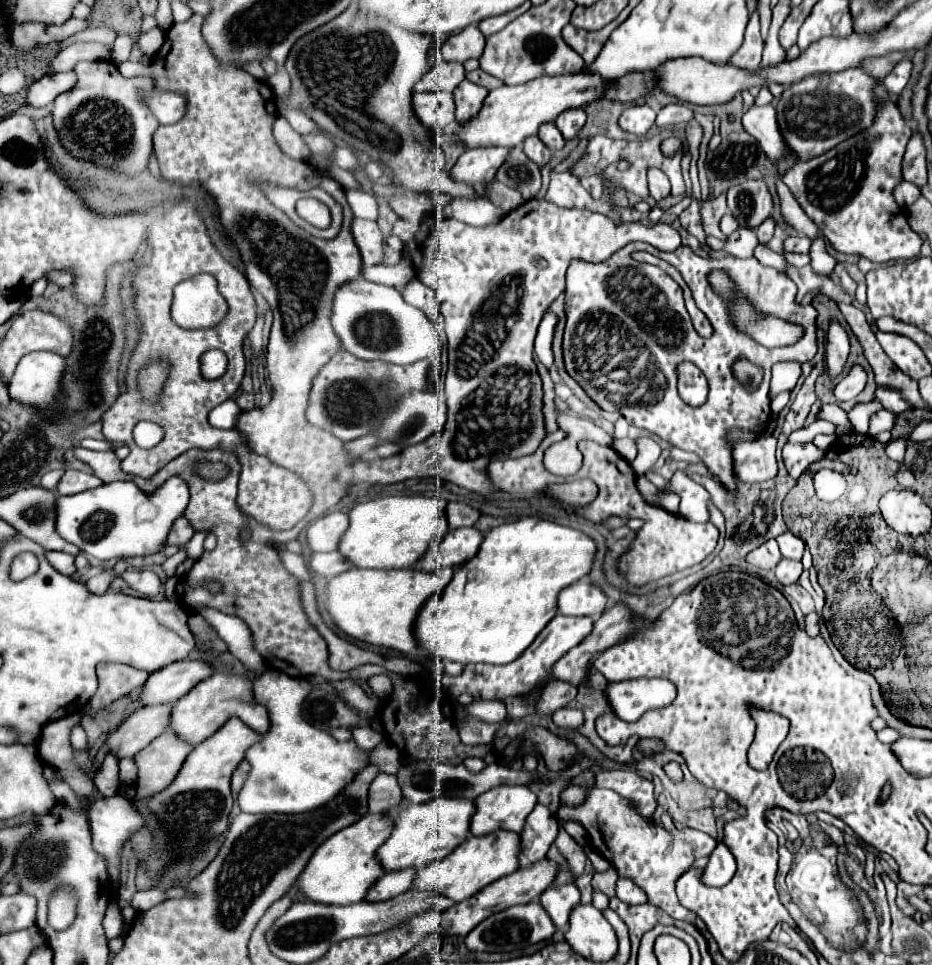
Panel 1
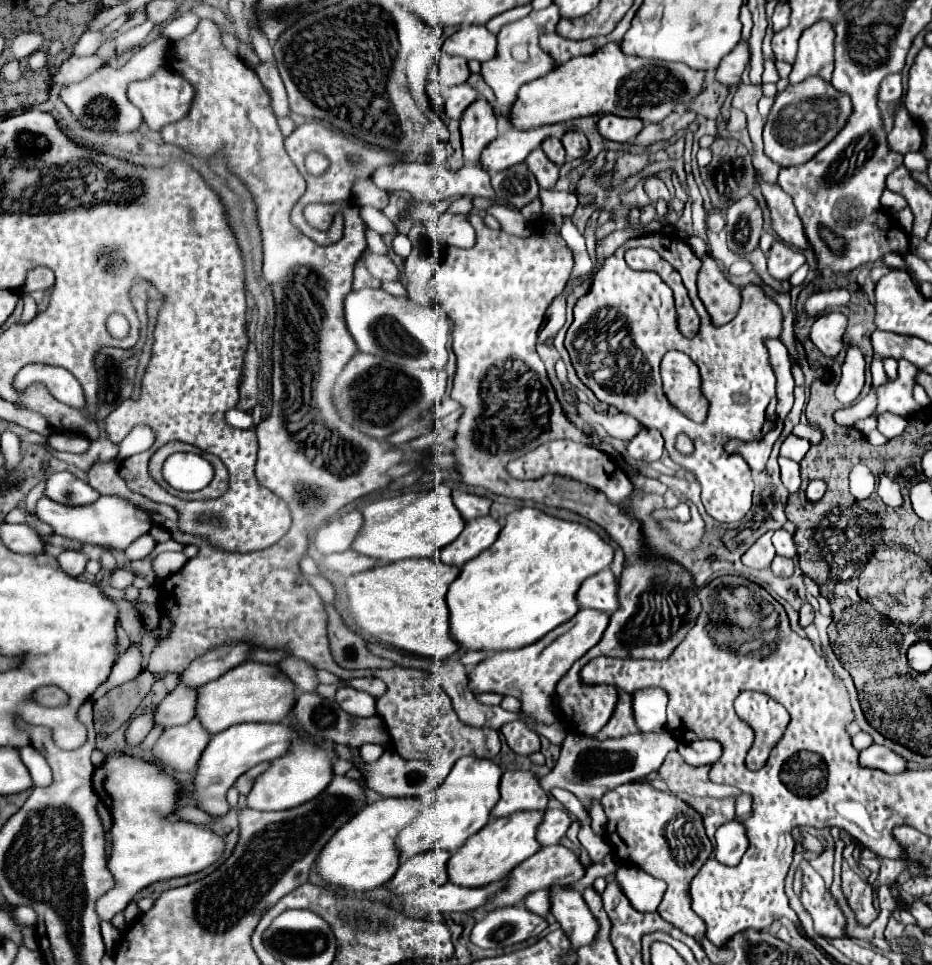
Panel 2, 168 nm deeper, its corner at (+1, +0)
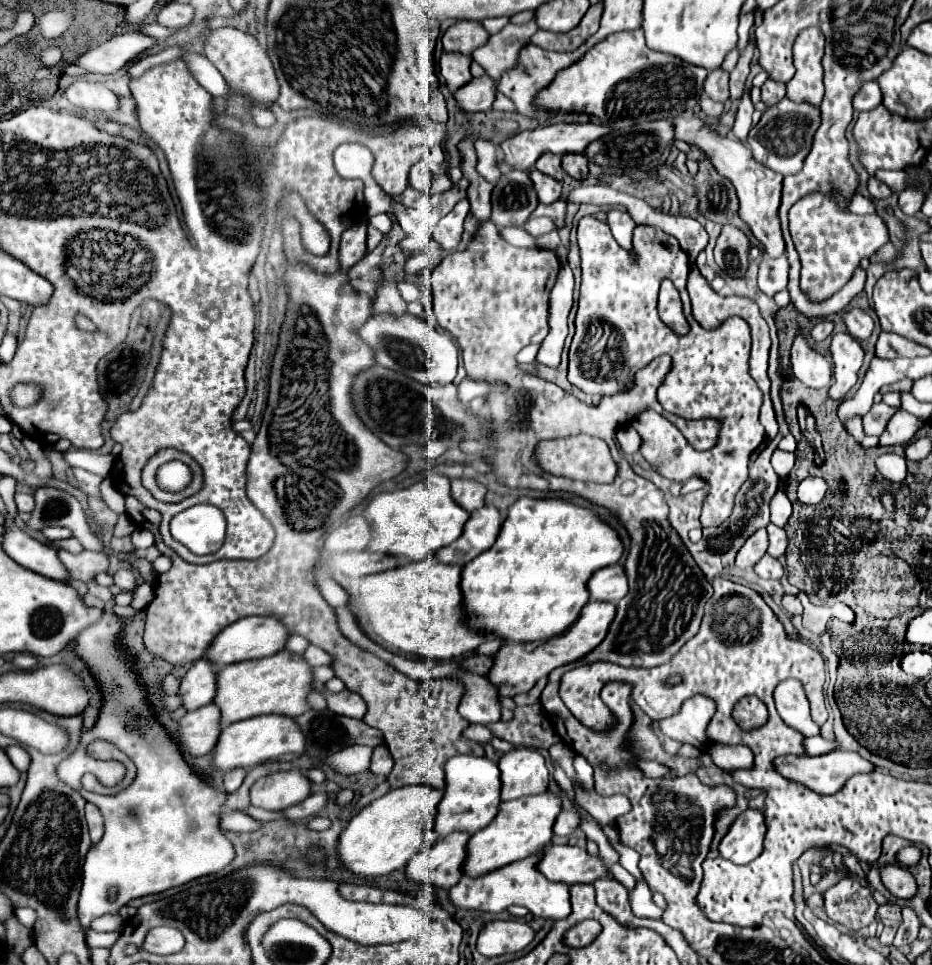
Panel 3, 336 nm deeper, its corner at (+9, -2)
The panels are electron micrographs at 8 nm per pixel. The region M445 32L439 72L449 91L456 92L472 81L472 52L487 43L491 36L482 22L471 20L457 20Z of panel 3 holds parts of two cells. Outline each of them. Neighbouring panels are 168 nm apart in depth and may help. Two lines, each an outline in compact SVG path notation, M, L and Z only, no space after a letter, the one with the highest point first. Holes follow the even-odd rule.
M457 20L442 37L444 51L471 55L489 41L490 34L482 22Z
M443 52L439 60L439 72L449 91L456 92L472 81L473 75L470 67L473 59L471 55Z

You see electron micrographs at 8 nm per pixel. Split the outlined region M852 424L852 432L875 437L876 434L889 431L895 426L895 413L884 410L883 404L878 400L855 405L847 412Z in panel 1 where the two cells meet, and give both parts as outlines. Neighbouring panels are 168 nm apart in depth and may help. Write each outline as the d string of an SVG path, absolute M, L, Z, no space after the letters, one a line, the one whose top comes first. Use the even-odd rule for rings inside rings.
M871 400L868 403L855 405L847 412L848 419L852 424L852 432L861 435L868 435L870 420L875 412L884 410L883 404L878 400Z
M882 410L875 412L870 420L870 428L868 428L868 435L875 437L876 434L889 431L895 426L895 413L889 410Z

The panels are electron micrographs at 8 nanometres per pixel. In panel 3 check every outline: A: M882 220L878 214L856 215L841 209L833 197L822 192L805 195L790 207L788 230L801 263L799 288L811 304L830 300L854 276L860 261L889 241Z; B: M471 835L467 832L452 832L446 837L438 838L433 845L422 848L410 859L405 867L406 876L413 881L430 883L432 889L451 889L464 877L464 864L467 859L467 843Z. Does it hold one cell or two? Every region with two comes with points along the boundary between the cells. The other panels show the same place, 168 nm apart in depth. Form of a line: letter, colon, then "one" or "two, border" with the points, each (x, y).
A: one
B: one

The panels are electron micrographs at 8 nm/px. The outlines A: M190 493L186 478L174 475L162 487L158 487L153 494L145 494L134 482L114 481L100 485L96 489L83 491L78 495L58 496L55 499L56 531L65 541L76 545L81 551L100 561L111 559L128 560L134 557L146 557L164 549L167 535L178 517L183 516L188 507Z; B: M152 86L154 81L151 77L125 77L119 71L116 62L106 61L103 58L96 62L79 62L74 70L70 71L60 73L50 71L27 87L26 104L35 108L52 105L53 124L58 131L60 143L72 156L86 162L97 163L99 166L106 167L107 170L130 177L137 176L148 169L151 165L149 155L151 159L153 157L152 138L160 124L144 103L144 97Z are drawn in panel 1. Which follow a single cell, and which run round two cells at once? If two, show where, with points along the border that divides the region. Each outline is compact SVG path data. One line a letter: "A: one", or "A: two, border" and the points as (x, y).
A: one
B: two, border (74, 70), (76, 82), (69, 90), (62, 92), (52, 104)

